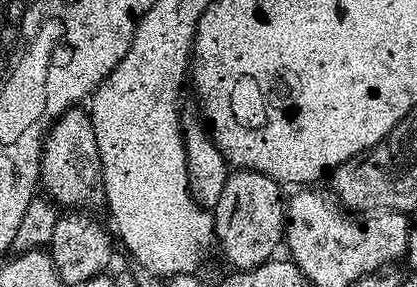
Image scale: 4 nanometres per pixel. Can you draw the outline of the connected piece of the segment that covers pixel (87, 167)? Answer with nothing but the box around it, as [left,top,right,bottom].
[41,107,101,207]

